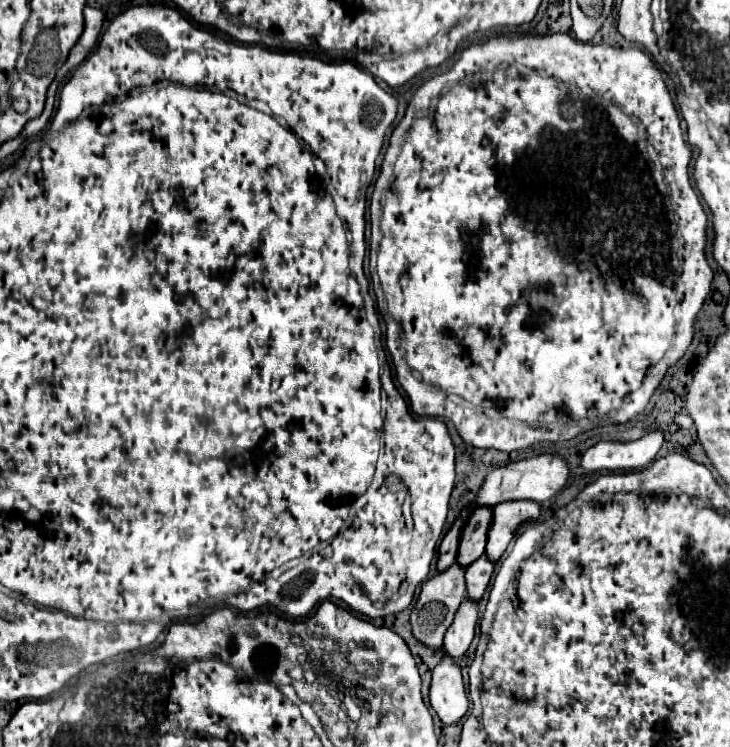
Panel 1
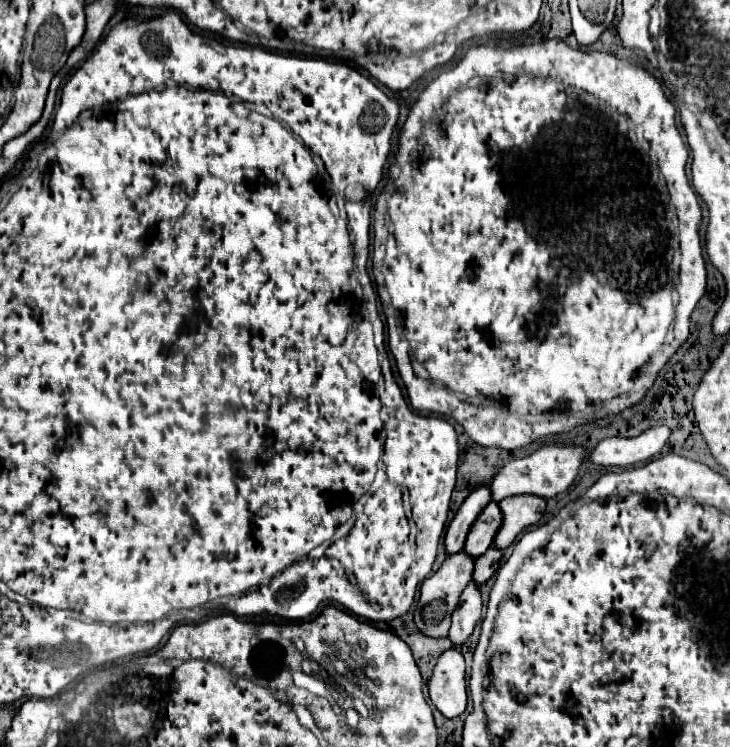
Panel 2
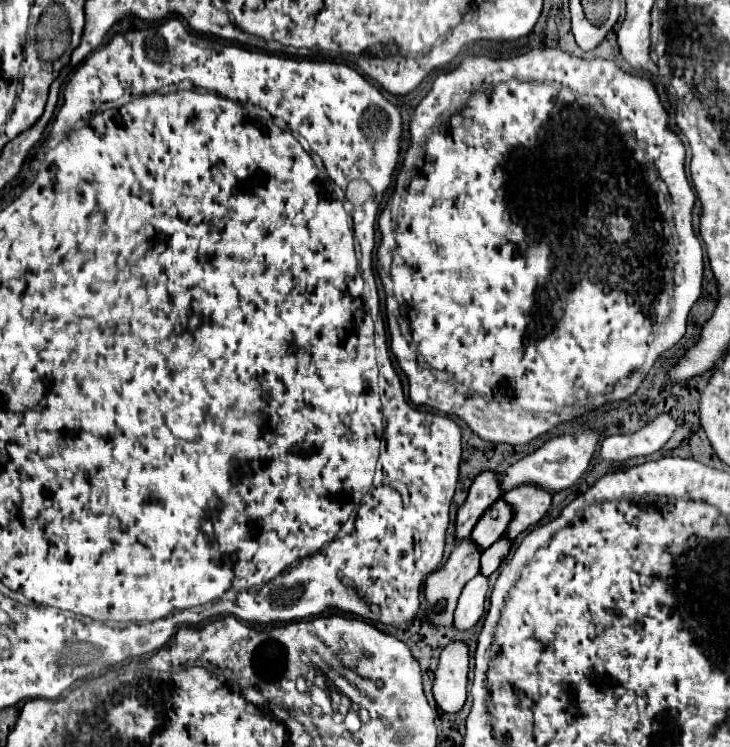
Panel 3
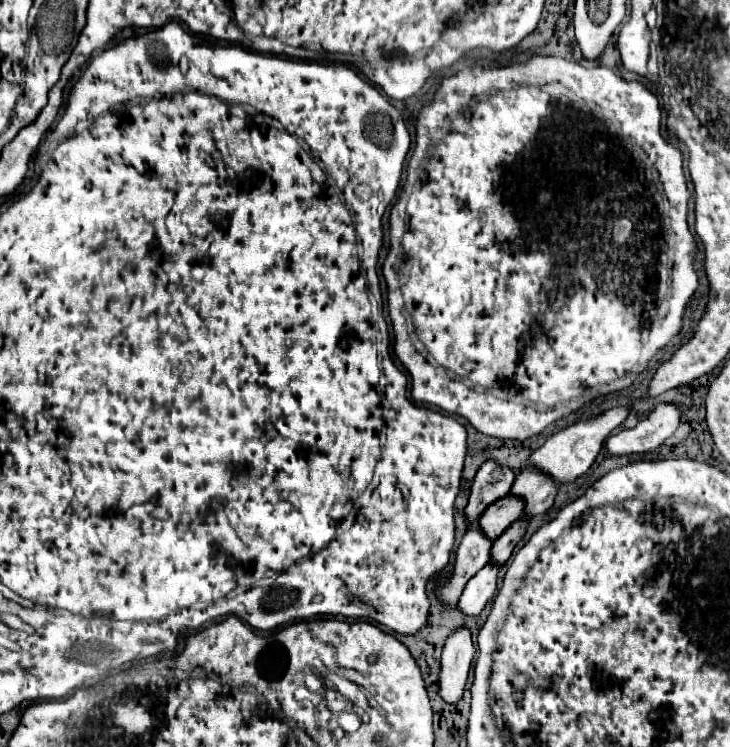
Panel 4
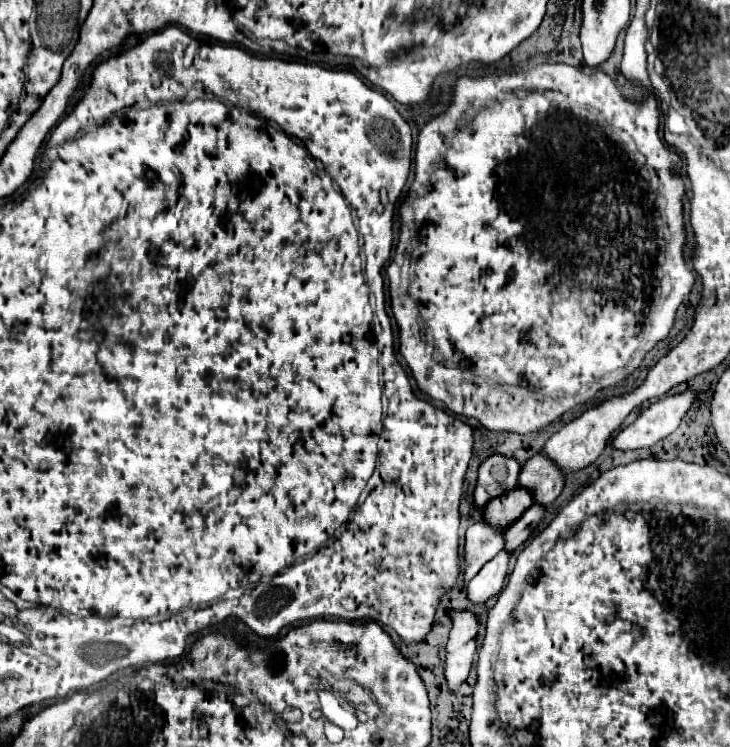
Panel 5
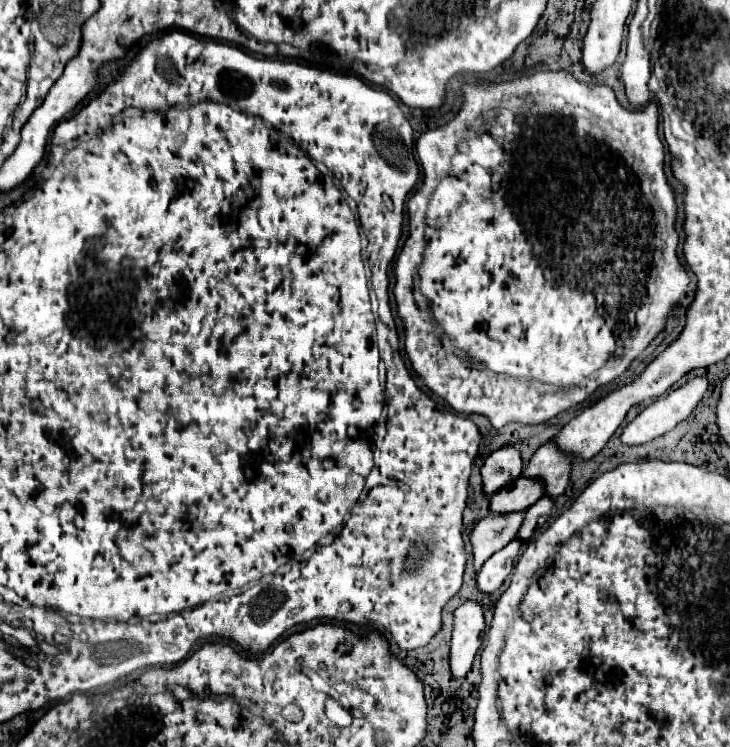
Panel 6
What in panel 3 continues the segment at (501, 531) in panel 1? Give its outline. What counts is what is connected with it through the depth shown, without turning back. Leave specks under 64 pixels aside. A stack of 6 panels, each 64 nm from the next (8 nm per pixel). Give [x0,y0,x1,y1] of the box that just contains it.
[502,486,552,540]

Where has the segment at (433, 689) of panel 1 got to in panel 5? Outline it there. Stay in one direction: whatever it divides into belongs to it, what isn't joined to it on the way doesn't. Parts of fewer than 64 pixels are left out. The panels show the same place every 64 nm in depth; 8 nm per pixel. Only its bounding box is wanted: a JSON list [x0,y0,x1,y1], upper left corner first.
[444,612,478,692]

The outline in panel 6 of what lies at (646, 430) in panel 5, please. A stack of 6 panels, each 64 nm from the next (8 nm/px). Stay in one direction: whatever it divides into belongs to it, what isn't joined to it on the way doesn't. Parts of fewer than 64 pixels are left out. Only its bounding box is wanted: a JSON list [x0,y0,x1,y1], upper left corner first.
[620,378,708,446]

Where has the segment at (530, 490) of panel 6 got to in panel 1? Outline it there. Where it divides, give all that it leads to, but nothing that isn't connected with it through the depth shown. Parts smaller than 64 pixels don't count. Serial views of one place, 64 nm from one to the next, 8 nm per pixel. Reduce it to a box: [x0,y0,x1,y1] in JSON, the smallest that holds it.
[456,508,492,568]

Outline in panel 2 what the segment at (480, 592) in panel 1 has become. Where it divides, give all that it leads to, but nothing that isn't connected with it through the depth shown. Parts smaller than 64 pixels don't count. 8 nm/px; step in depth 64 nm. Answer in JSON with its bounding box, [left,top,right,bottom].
[472,548,502,586]

